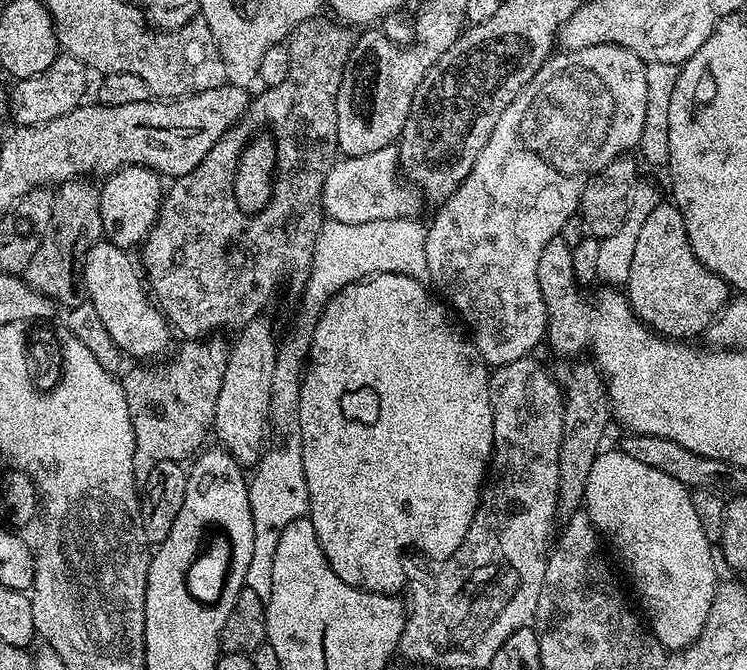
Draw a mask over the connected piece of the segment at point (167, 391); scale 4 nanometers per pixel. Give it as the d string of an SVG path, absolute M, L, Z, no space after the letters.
M188 338L184 345L171 353L172 361L169 364L156 362L153 368L148 366L136 366L122 376L124 397L126 398L126 410L130 410L130 426L134 430L134 478L143 482L150 478L150 470L158 466L158 462L187 461L195 457L205 447L204 439L213 431L212 423L216 417L218 406L218 390L222 390L222 374L226 374L226 362L228 361L227 343L212 338L207 342L201 342L196 338Z

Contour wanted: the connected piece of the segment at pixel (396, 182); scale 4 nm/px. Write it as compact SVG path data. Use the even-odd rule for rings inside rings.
M395 147L374 150L374 154L344 156L333 163L326 174L322 193L322 211L338 222L378 222L403 220L417 215L421 197L417 189L402 175L400 154Z

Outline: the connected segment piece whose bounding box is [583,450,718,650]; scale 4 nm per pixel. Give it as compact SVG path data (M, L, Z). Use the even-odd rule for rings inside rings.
M602 450L594 458L594 466L590 466L583 507L592 519L597 533L616 547L616 552L640 595L640 604L645 612L643 615L652 635L665 650L689 648L698 634L702 634L718 587L716 560L712 557L714 544L706 538L702 522L698 522L698 510L694 510L692 492L682 482L678 482L678 478L670 478L670 474L654 470L654 466L638 462L638 458L630 458L630 454L623 450Z

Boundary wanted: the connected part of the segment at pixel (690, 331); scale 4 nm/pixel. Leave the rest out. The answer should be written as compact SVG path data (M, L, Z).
M661 202L650 210L642 230L638 230L638 247L630 261L626 295L636 315L653 332L684 342L696 338L692 336L699 332L707 333L710 322L714 322L730 299L730 285L698 262L675 203Z

